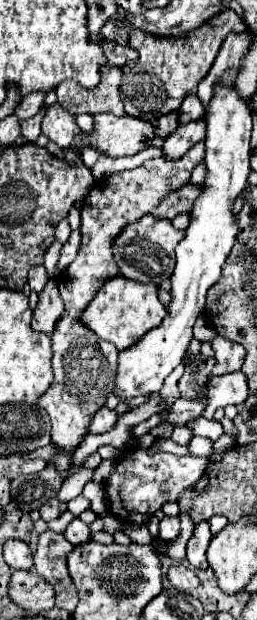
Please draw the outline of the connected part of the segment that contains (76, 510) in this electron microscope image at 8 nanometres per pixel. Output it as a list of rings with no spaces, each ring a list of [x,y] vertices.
[[[78,496],[78,498],[74,498],[74,500],[68,502],[68,510],[70,510],[74,516],[80,516],[82,512],[90,510],[90,502],[88,502],[84,496]]]

